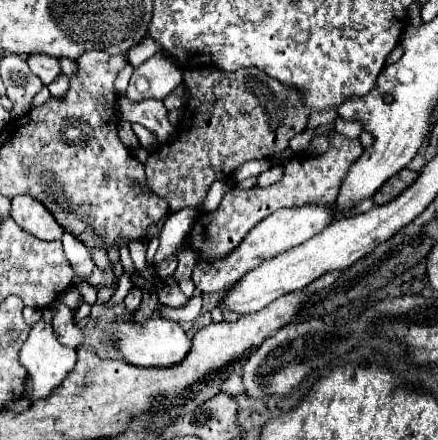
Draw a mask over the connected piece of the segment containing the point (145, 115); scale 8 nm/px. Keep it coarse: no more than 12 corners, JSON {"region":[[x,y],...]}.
{"region":[[120,96],[122,120],[138,122],[166,144],[174,134],[162,100]]}

